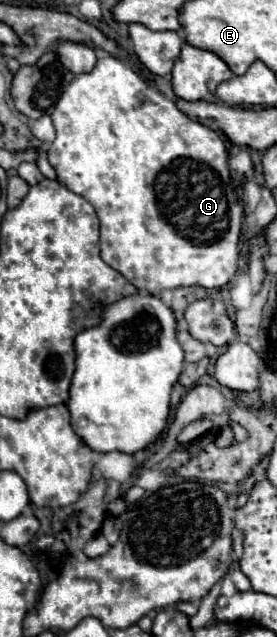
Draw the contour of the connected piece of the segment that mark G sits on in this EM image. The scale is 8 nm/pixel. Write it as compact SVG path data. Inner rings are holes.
M108 55L96 61L96 67L90 73L76 75L72 83L64 89L60 101L56 103L56 109L52 113L52 121L56 127L56 139L48 147L48 161L56 169L58 179L62 185L66 185L70 191L82 195L94 209L100 219L100 249L102 249L102 259L120 271L132 285L136 285L140 291L158 295L164 289L174 289L174 287L190 287L190 285L200 285L206 289L216 289L226 285L232 275L236 273L238 267L238 255L240 255L240 227L244 219L244 209L234 193L234 183L230 179L228 171L228 151L210 127L188 119L184 113L180 113L166 95L162 95L156 87L150 87L144 83L144 79L130 69L128 63L122 63L120 59Z

